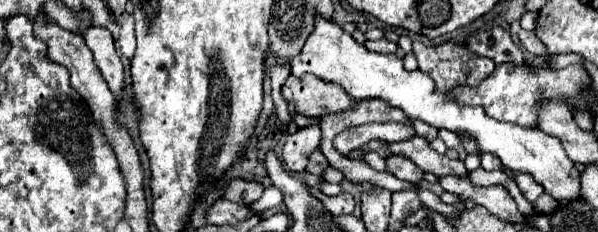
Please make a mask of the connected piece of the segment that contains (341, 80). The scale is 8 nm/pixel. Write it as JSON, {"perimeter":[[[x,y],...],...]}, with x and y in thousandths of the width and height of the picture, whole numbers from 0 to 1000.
{"perimeter":[[[538,69],[525,78],[525,121],[515,147],[508,207],[488,259],[488,319],[525,319],[545,353],[569,362],[592,431],[612,422],[639,422],[652,457],[669,466],[682,509],[702,509],[729,552],[746,552],[753,569],[783,578],[799,612],[803,655],[829,664],[849,733],[860,741],[883,741],[913,836],[930,862],[963,862],[970,853],[970,741],[963,733],[960,698],[946,672],[940,612],[926,586],[916,586],[903,560],[880,560],[873,543],[853,526],[833,526],[813,500],[809,466],[803,457],[769,457],[756,440],[742,405],[726,397],[726,353],[702,302],[679,310],[672,259],[662,233],[642,241],[632,224],[612,216],[599,190],[582,138],[575,138],[555,86]]]}

